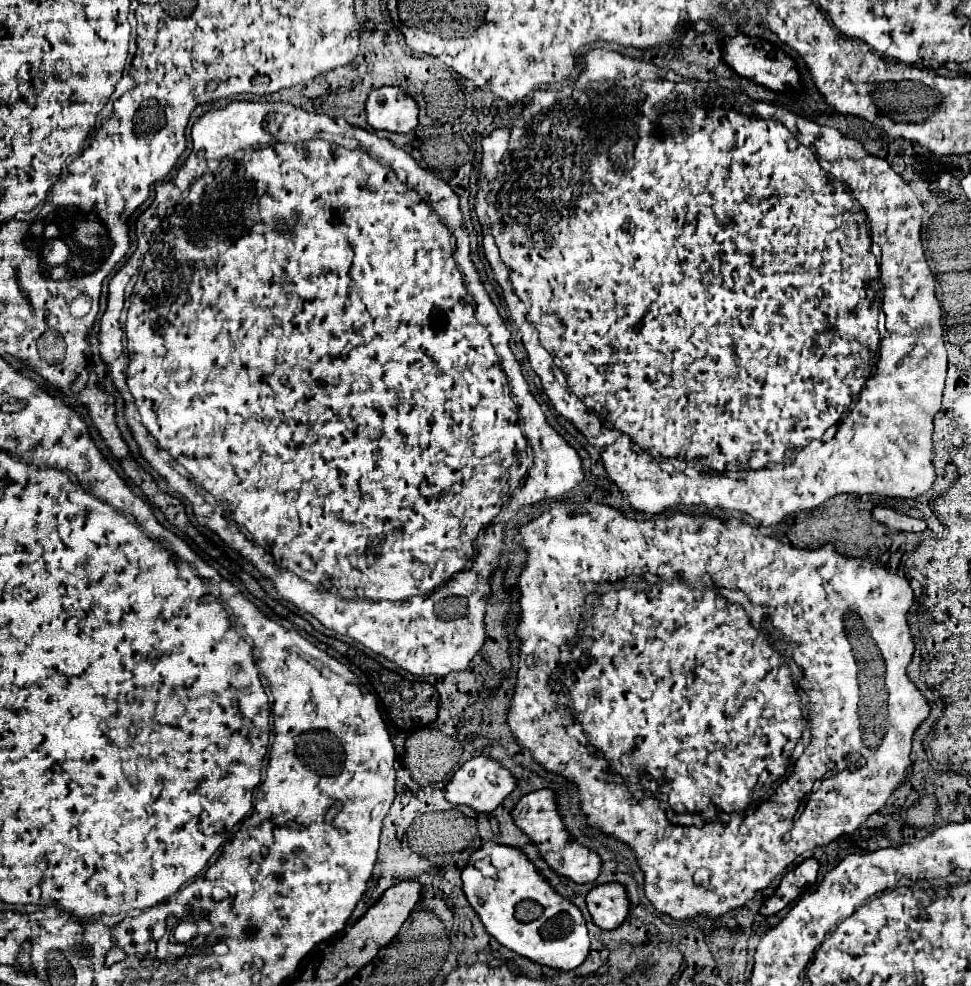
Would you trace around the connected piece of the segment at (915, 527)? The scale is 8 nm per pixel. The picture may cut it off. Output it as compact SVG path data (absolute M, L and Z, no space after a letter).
M876 506L872 510L872 518L876 522L886 524L890 530L904 530L904 532L922 532L922 530L926 530L926 522L924 520L916 520L916 518L904 516L900 512L896 512L896 510L882 508L882 506Z

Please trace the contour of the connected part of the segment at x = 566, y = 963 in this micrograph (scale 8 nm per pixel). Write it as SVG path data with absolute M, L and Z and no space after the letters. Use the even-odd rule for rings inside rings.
M486 842L470 856L462 872L462 882L464 882L464 894L470 906L478 912L488 934L492 934L502 946L538 964L552 966L558 970L572 970L584 962L590 950L590 940L588 940L588 928L580 908L568 902L566 898L562 898L548 884L548 880L544 880L544 876L536 872L536 866L518 848L504 846L498 842ZM480 858L490 860L490 864L496 868L496 878L484 878L480 874L480 870L474 866ZM522 900L540 902L544 906L544 914L538 920L528 924L518 922L514 918L514 908Z

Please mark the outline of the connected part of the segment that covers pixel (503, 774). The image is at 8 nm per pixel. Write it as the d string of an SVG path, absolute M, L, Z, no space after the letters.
M476 756L472 760L464 762L454 772L450 782L446 784L446 800L452 804L470 806L476 812L492 812L510 796L510 792L514 788L516 788L516 778L508 768L504 768L498 760L494 760L490 756Z

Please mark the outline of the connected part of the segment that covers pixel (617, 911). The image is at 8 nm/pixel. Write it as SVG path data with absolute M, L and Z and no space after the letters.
M618 882L594 886L586 898L586 904L594 924L602 930L618 928L630 914L628 892Z

